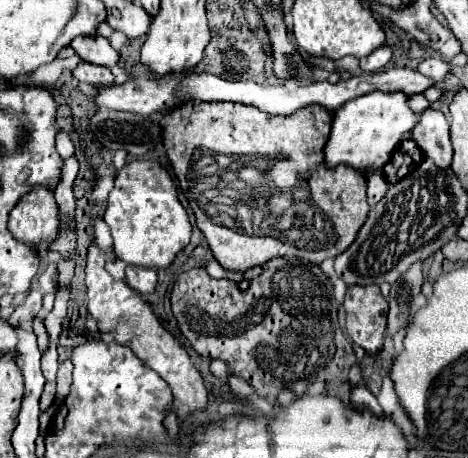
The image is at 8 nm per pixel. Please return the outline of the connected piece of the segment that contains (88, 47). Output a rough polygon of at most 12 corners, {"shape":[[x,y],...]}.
{"shape":[[102,35],[76,37],[82,61],[112,69],[120,53]]}

